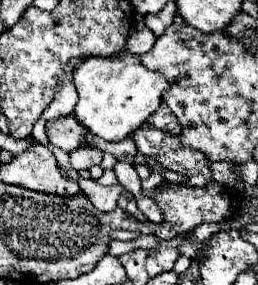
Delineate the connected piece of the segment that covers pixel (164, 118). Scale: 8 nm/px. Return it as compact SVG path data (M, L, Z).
M162 100L162 106L150 116L150 122L148 122L148 124L154 126L156 130L162 130L162 132L170 134L170 136L178 136L180 130L182 130L176 114L166 106L164 100Z

